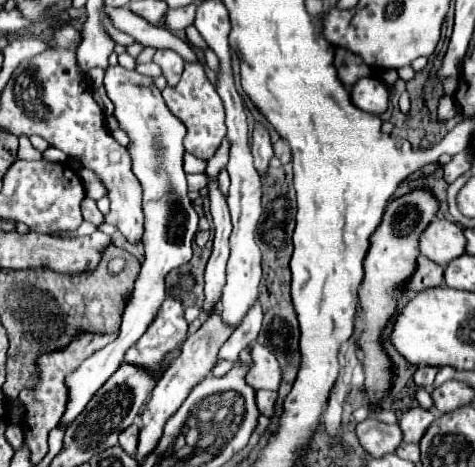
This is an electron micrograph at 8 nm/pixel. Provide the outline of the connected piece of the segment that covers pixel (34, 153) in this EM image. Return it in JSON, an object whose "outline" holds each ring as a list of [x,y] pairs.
{"outline":[[[20,136],[17,159],[39,161],[41,158],[42,158],[42,154],[33,148],[28,137]]]}

